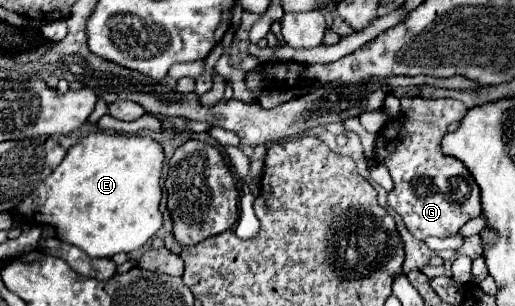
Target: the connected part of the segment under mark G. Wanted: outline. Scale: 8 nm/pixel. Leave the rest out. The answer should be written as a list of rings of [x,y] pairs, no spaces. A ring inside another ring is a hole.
[[[402,98],[402,114],[380,130],[376,142],[376,160],[378,164],[388,166],[394,180],[394,190],[388,194],[388,206],[402,216],[410,234],[418,240],[426,240],[428,236],[452,236],[464,222],[482,214],[480,188],[472,180],[468,168],[464,168],[460,160],[440,152],[440,140],[447,133],[448,126],[460,121],[464,114],[466,106],[454,98]],[[392,130],[396,136],[400,136],[400,142],[398,138],[394,140],[394,152]]]

